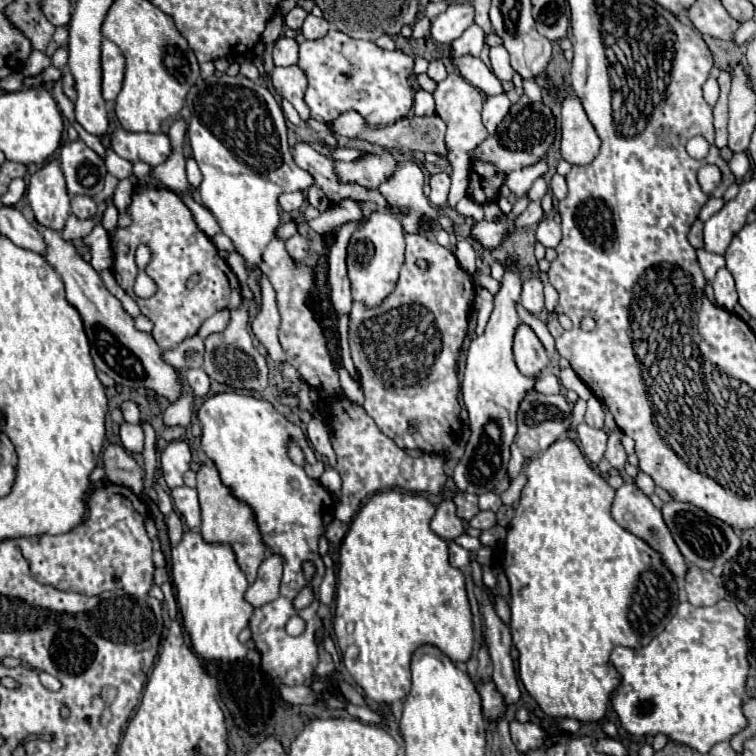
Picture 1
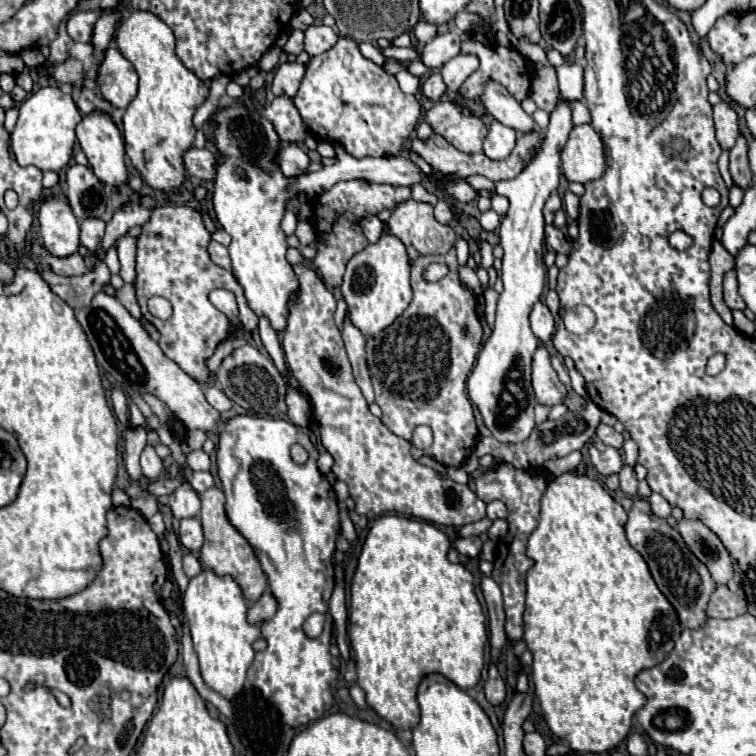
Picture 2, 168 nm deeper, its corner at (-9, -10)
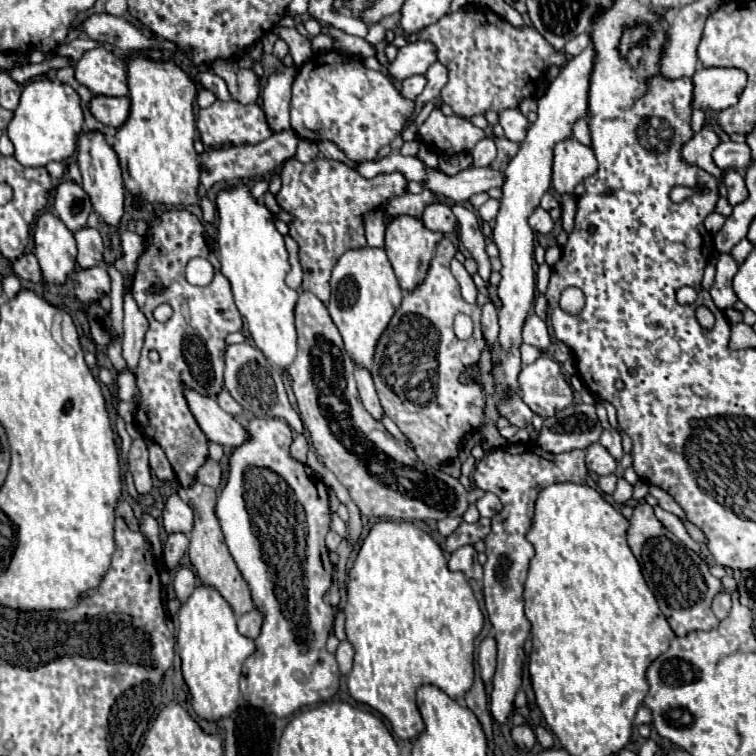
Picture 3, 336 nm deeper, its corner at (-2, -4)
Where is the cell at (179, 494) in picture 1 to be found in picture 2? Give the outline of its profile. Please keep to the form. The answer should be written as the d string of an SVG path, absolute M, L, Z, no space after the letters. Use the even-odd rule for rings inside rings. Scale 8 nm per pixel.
M198 516L182 518L180 528L178 528L178 538L180 538L182 546L186 546L190 552L198 554L198 550L202 548L202 542L204 542L204 530L202 530L200 518Z

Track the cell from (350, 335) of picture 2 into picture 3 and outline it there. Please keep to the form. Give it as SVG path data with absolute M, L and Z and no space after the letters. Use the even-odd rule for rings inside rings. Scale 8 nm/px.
M357 368L355 370L355 380L357 380L357 388L359 388L359 394L361 394L361 400L363 400L363 406L365 410L377 420L381 422L381 418L385 416L381 404L379 404L379 398L377 398L377 392L375 392L375 386L373 386L373 378L369 372Z

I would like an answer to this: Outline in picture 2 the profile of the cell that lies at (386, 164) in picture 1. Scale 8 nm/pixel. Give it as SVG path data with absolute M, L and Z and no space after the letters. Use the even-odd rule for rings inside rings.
M348 180L338 182L324 194L320 194L314 202L314 228L318 238L318 254L314 258L314 268L324 280L326 286L340 286L348 260L368 246L360 230L360 218L368 214L378 214L380 210L392 210L396 204L410 198L410 188L392 186L392 184L376 184L368 180Z

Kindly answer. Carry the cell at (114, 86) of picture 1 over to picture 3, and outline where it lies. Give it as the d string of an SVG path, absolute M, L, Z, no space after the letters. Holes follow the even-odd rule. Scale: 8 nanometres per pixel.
M103 46L95 48L95 50L87 50L77 60L75 78L77 78L77 82L85 84L97 96L125 96L127 94L127 72L125 72L125 66L113 52L109 52Z

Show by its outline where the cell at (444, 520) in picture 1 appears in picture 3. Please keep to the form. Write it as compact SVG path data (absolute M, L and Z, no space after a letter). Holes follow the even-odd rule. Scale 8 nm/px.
M461 546L451 554L451 558L447 562L447 568L451 572L463 572L467 578L481 580L483 570L481 570L481 564L475 560L475 554L477 552L475 552L473 546Z

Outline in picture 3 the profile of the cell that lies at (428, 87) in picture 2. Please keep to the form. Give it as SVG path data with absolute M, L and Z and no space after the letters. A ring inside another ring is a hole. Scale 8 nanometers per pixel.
M417 74L417 76L409 76L409 78L405 78L405 80L401 82L399 94L401 94L403 98L407 98L407 100L415 100L415 98L423 92L423 88L425 88L425 76Z

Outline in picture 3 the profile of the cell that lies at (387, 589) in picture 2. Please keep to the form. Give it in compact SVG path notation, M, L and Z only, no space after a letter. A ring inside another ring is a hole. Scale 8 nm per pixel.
M377 522L357 554L347 580L345 632L355 648L353 670L347 676L349 694L363 704L381 712L401 740L415 740L423 734L425 724L417 710L415 692L423 684L433 684L453 700L467 694L474 680L475 638L483 628L479 602L463 572L449 572L439 544L421 528L409 522Z

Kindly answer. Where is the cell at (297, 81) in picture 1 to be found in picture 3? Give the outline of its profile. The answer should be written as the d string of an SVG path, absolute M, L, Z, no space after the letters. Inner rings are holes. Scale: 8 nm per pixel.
M215 100L209 108L201 108L197 112L197 116L199 116L199 138L207 148L227 148L229 144L231 146L259 144L273 134L273 132L269 132L265 114L257 104L245 106L235 100L231 100L231 102Z

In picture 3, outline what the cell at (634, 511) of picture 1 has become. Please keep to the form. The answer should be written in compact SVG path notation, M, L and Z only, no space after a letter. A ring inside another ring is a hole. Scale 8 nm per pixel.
M639 502L633 510L629 526L629 546L641 564L647 586L653 590L661 612L665 614L669 626L677 636L687 636L695 630L713 630L719 626L711 604L715 594L725 592L719 578L715 578L705 560L699 558L691 548L687 548L675 534L671 534L653 514L647 502Z

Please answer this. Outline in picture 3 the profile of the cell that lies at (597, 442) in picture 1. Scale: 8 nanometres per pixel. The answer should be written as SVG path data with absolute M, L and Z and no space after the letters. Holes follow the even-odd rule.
M597 442L597 444L591 444L587 450L585 450L585 464L587 464L587 470L589 472L595 472L597 476L605 476L605 474L613 474L615 468L617 468L617 462L613 460L613 456Z

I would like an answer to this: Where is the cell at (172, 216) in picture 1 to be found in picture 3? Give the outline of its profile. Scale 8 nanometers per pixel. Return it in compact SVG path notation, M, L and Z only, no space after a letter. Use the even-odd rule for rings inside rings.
M169 210L161 214L161 224L151 226L147 240L149 246L139 258L137 272L133 276L133 296L139 310L149 320L149 330L145 334L145 344L135 370L135 380L139 388L135 426L151 442L159 444L173 464L175 478L183 488L195 482L197 470L205 464L207 436L199 430L195 416L191 414L183 388L199 392L201 396L217 396L223 388L223 368L225 368L225 336L239 332L243 322L237 306L233 302L229 280L221 274L219 260L215 252L203 240L203 224L197 216L187 210ZM203 256L215 268L215 280L209 286L191 286L185 280L185 266L191 258ZM151 284L163 284L165 290L159 294L147 292ZM167 302L173 308L173 316L161 324L153 318L153 310ZM149 348L163 348L161 360L157 364L147 360Z

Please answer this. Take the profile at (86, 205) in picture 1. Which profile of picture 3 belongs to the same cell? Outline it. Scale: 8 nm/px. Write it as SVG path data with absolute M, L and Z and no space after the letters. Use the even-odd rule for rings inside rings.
M81 228L81 232L75 234L75 240L77 240L77 266L87 270L87 268L93 268L97 264L101 264L103 260L103 240L99 236L97 230L93 228Z

